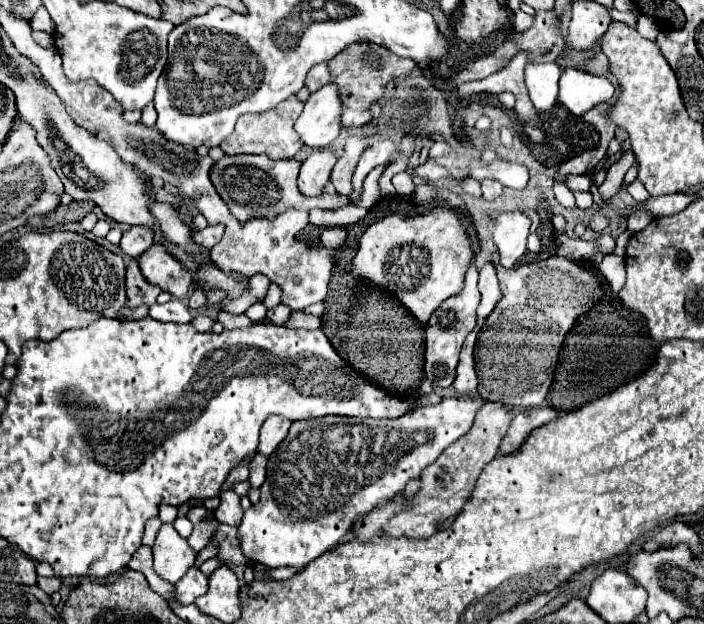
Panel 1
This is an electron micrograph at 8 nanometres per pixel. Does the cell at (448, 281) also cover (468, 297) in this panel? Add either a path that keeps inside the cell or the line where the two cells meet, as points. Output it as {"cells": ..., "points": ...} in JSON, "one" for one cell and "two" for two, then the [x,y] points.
{"cells":"two","points":[[425,325],[430,320],[432,313],[444,301],[457,295],[463,289],[465,272],[469,267],[470,261],[474,258]]}

